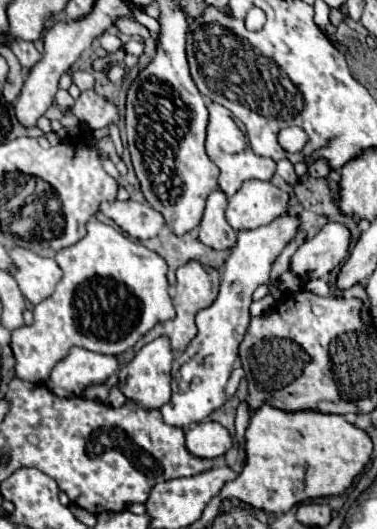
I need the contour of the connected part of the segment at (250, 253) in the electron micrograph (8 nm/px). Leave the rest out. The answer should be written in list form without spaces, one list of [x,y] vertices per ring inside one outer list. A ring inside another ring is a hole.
[[[286,213],[264,227],[238,233],[238,243],[234,245],[232,255],[222,269],[220,293],[216,301],[196,315],[196,327],[198,327],[196,337],[190,341],[188,349],[174,359],[174,367],[180,369],[178,377],[172,381],[172,399],[160,407],[164,421],[168,425],[186,429],[192,423],[200,423],[214,409],[224,405],[226,401],[224,389],[232,365],[238,359],[238,345],[244,339],[244,333],[250,323],[248,307],[252,303],[252,293],[256,291],[256,287],[268,283],[272,263],[282,253],[282,249],[294,239],[298,225],[300,219]]]

